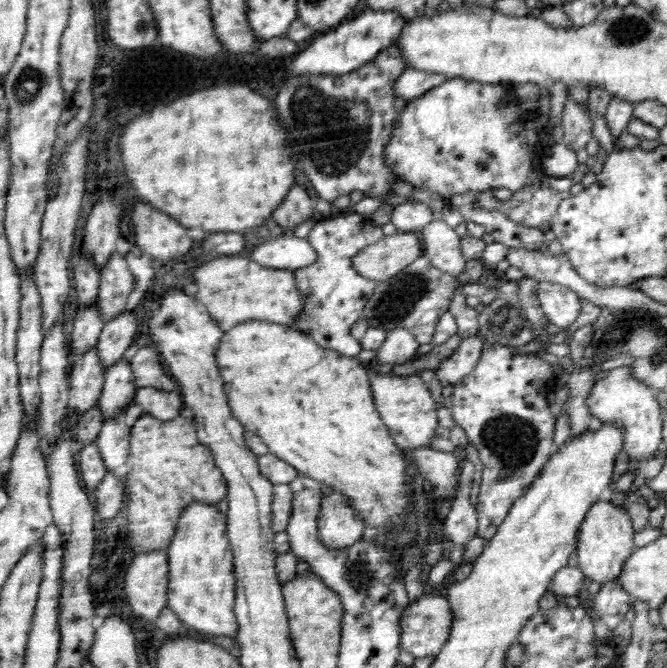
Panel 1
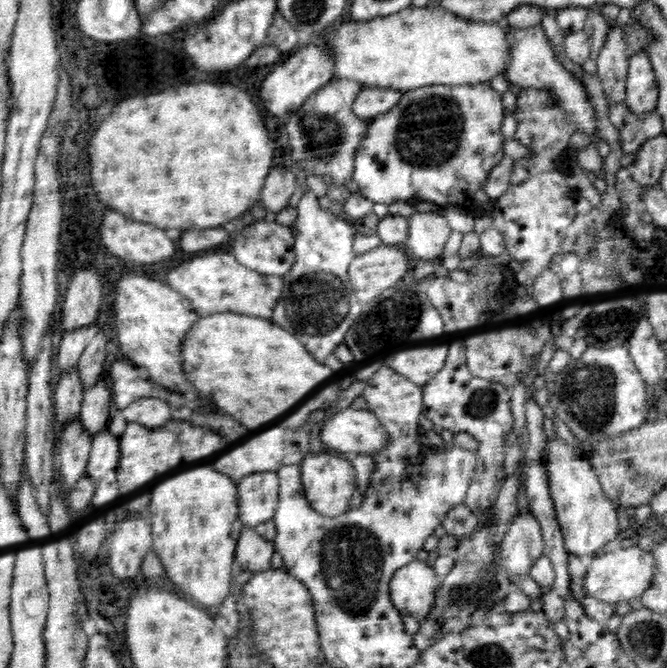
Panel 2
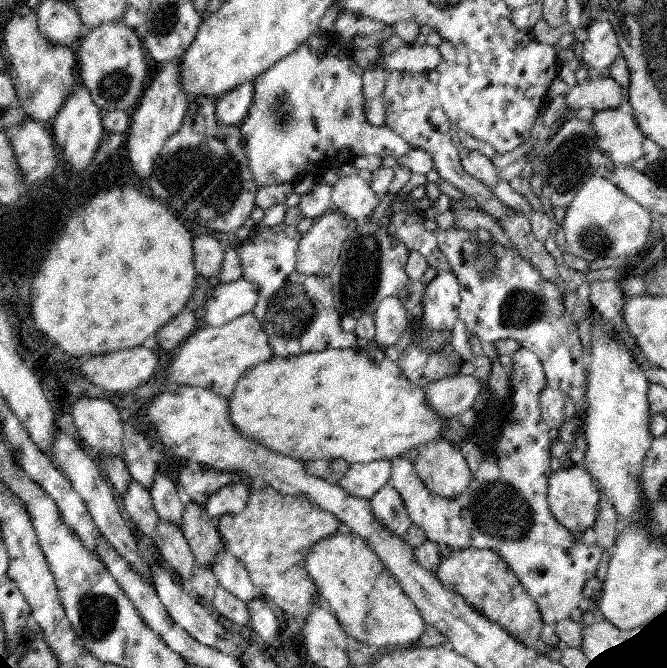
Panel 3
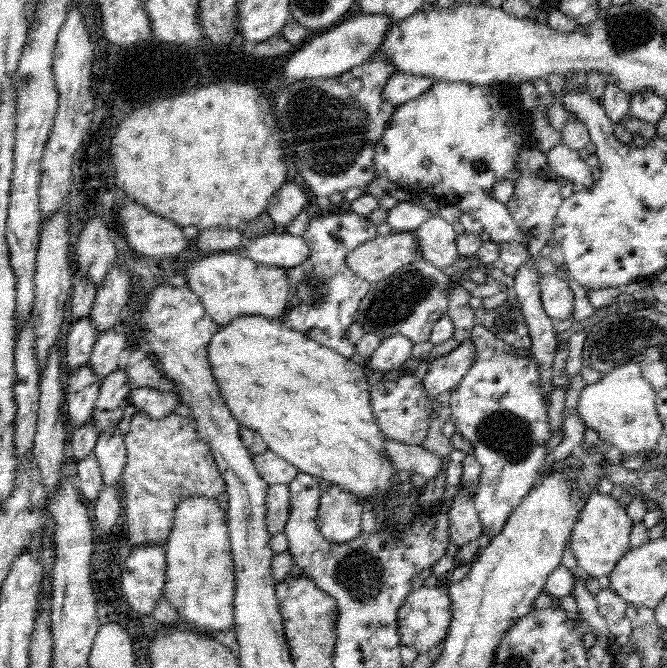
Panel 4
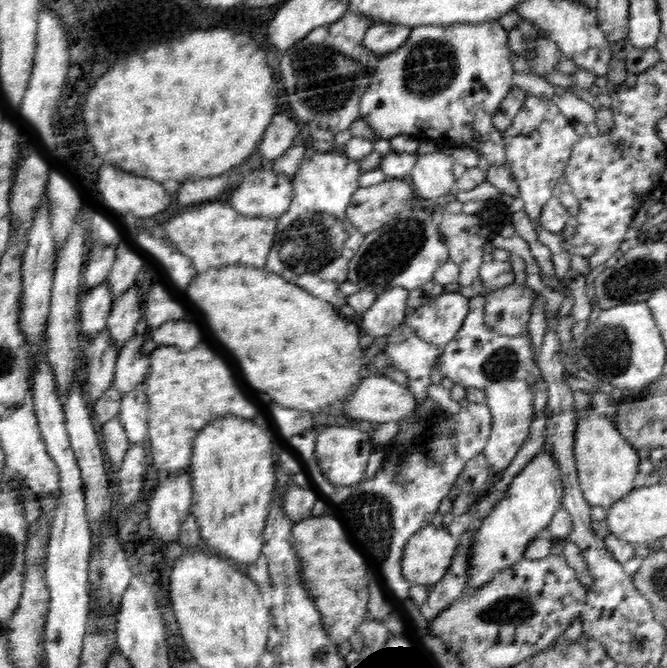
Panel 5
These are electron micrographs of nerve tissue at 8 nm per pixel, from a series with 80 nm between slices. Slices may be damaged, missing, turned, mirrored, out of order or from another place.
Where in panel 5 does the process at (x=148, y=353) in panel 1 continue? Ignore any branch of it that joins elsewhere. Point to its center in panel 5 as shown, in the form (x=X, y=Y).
(x=161, y=309)

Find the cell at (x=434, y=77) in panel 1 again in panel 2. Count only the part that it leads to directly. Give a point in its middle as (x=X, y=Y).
(x=373, y=102)

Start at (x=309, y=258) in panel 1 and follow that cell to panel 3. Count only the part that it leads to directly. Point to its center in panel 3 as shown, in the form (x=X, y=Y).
(x=230, y=301)

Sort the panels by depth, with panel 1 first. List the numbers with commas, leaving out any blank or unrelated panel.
1, 4, 3, 5, 2

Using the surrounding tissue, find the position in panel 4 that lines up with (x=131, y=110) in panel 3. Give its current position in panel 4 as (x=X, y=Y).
(x=309, y=33)

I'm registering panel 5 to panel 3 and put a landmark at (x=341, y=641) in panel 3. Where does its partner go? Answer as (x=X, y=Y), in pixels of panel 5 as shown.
(x=184, y=523)

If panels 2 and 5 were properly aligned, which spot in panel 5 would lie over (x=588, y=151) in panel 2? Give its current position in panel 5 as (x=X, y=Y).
(x=588, y=77)

